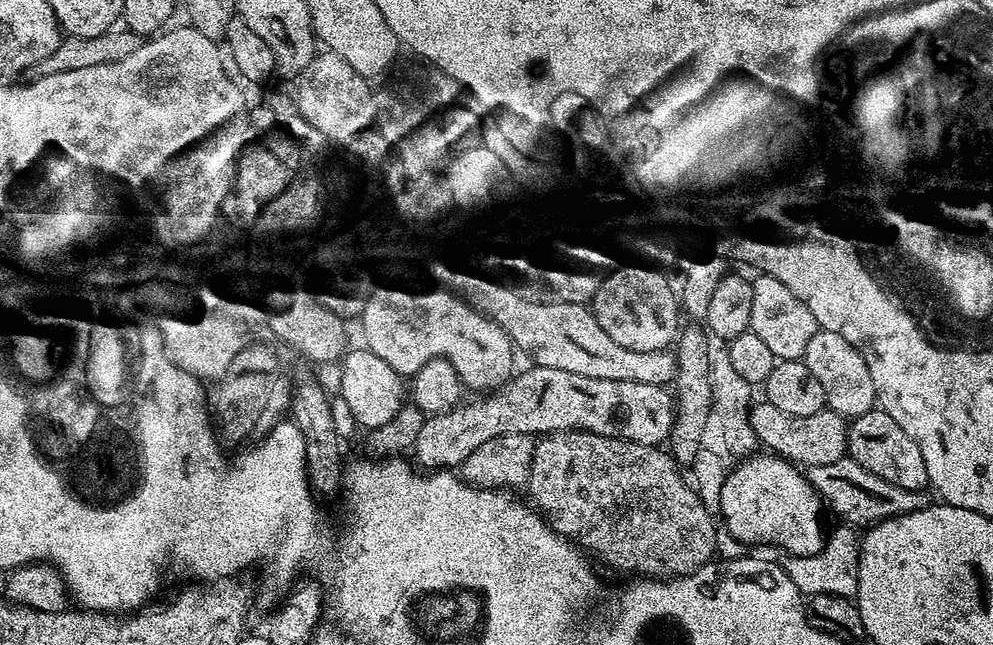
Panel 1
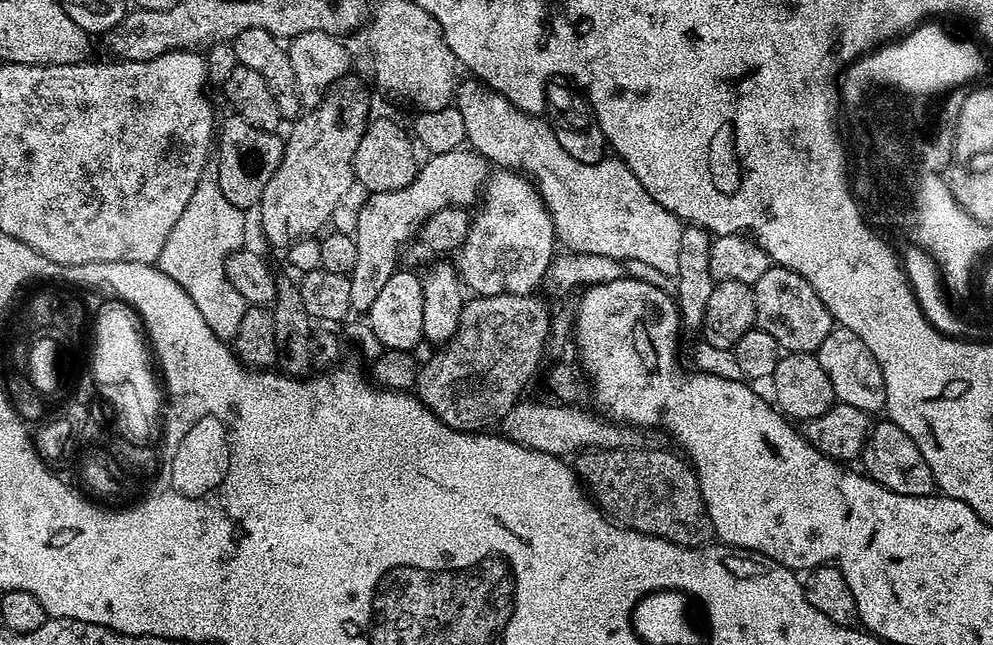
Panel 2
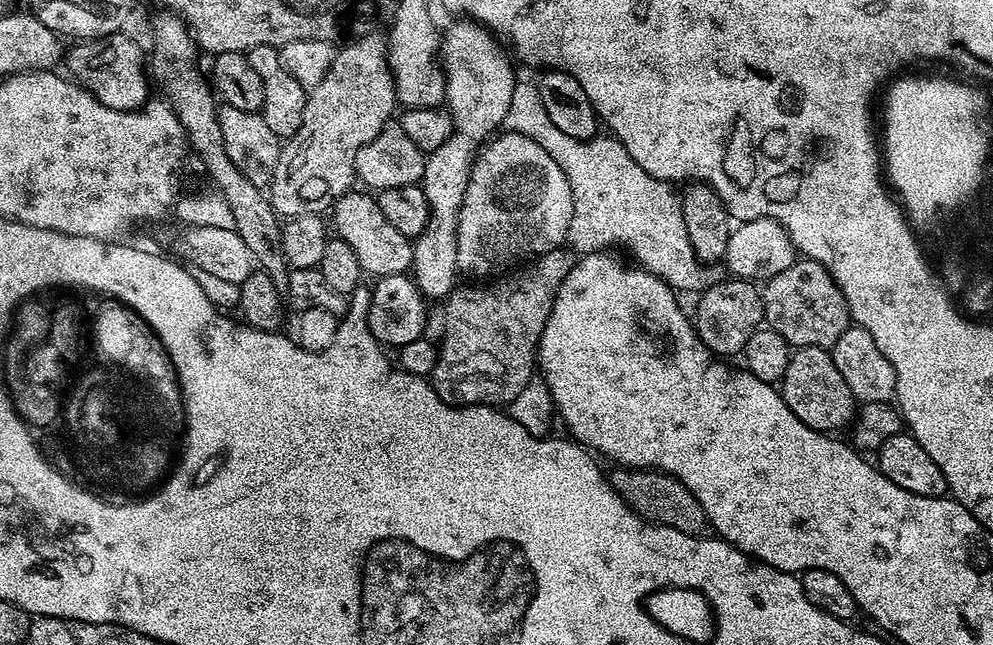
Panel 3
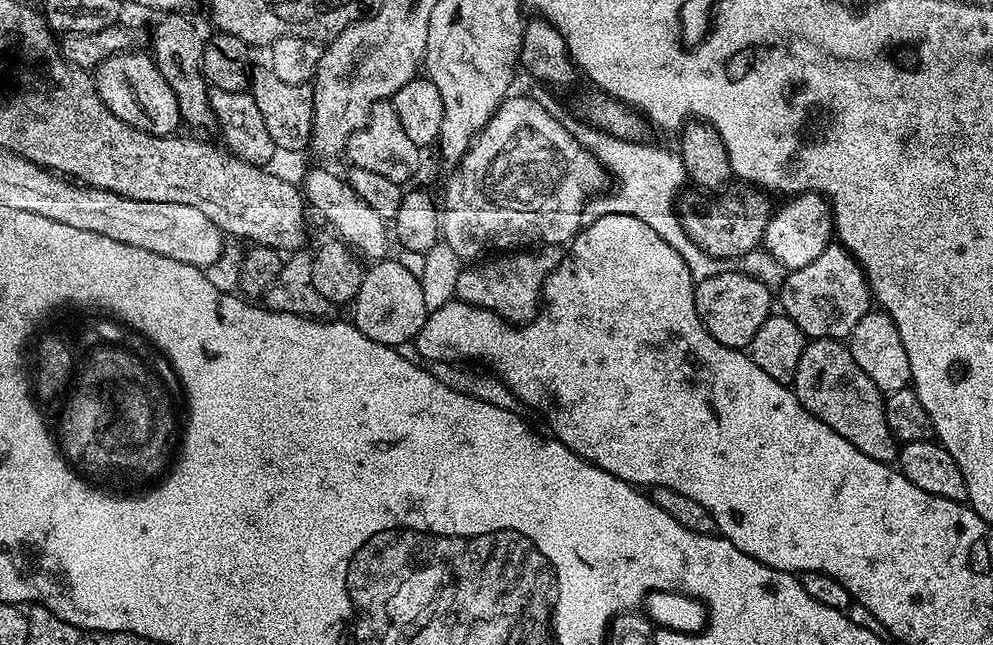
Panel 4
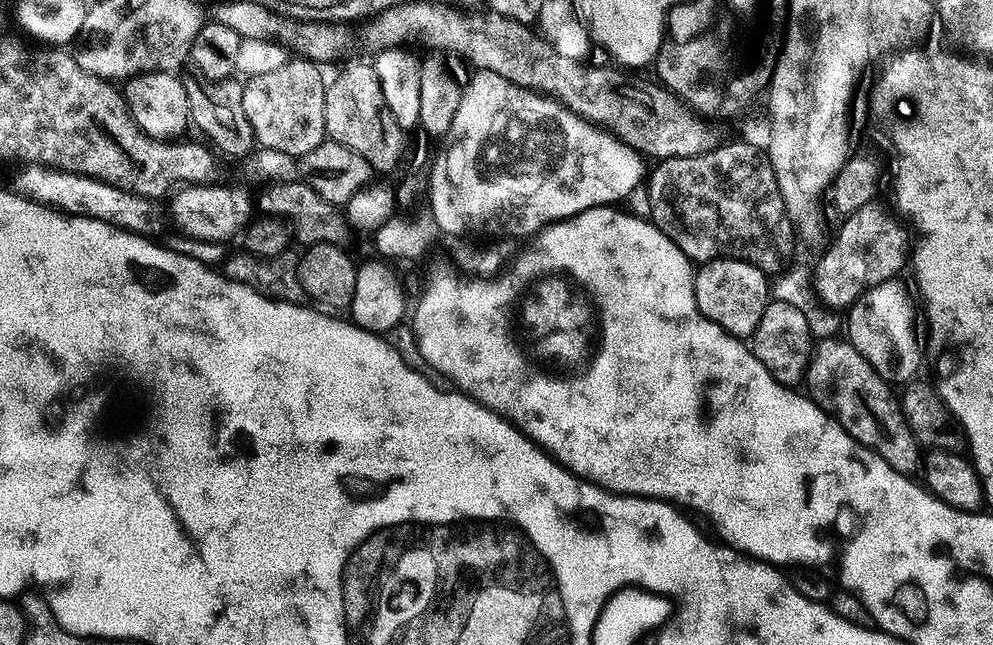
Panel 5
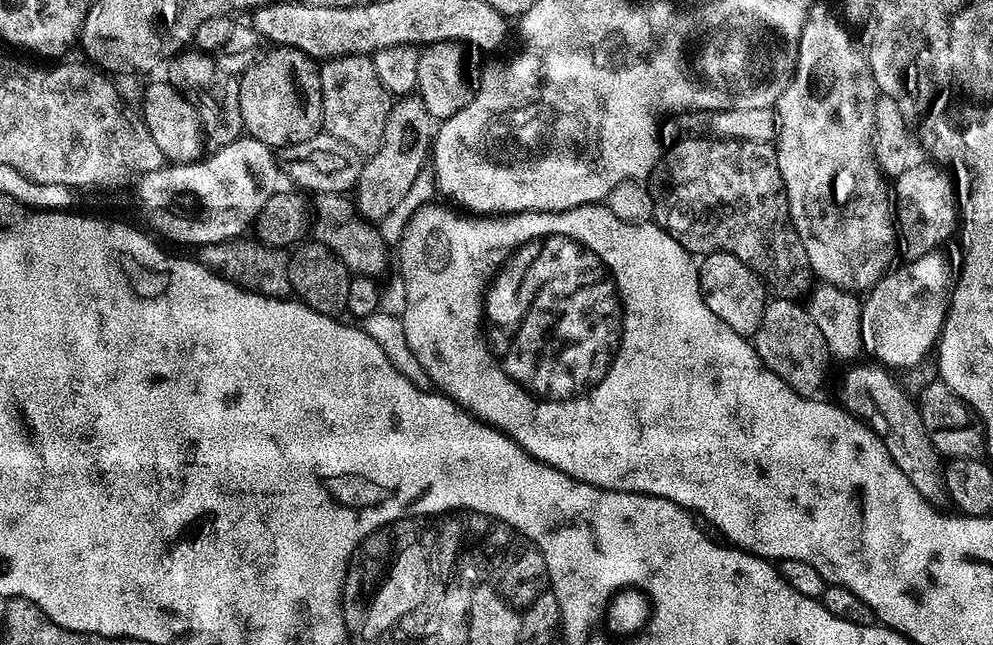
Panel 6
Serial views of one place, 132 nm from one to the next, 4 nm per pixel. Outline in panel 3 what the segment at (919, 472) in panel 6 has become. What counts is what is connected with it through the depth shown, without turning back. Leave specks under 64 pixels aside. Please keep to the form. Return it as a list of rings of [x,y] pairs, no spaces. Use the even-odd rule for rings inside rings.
[[[818,346],[795,349],[778,391],[797,418],[819,432],[839,433],[836,432],[839,428],[847,429],[857,419],[857,398],[850,386],[846,386],[846,378],[842,378],[838,366],[834,366],[834,358],[829,349]]]

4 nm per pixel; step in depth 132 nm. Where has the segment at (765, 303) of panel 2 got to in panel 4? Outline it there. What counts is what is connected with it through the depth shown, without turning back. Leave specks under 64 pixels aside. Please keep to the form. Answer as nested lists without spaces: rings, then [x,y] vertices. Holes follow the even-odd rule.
[[[836,242],[830,243],[808,266],[789,271],[784,277],[784,285],[778,289],[778,304],[779,307],[780,304],[784,307],[781,308],[783,315],[789,316],[798,326],[798,330],[802,330],[805,337],[813,340],[844,340],[870,311],[872,303],[872,291],[868,289],[868,280],[860,263],[847,248]]]

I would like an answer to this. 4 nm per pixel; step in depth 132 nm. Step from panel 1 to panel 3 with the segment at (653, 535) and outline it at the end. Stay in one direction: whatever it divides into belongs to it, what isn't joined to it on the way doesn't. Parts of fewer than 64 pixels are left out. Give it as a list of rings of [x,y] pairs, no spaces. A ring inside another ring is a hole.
[[[623,466],[611,473],[610,483],[616,495],[624,499],[641,518],[650,524],[661,524],[667,528],[678,530],[687,536],[704,538],[709,535],[710,525],[706,518],[706,510],[694,498],[694,494],[676,476],[666,472],[646,468],[625,468]]]

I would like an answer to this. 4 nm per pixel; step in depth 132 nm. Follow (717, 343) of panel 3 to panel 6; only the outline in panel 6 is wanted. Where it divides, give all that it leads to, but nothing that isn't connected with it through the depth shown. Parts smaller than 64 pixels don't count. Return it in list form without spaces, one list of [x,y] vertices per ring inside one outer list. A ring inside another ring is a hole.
[[[711,252],[709,256],[699,261],[700,293],[710,310],[734,330],[734,334],[745,338],[755,337],[756,332],[762,326],[762,314],[766,310],[769,297],[764,296],[766,285],[746,262],[734,258],[734,254],[725,252]]]

